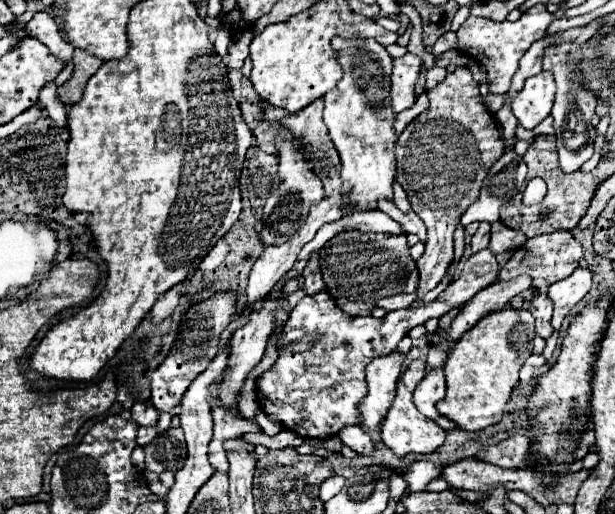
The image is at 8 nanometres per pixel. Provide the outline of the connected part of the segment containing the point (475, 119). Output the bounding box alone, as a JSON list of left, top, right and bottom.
[394,67,504,299]

